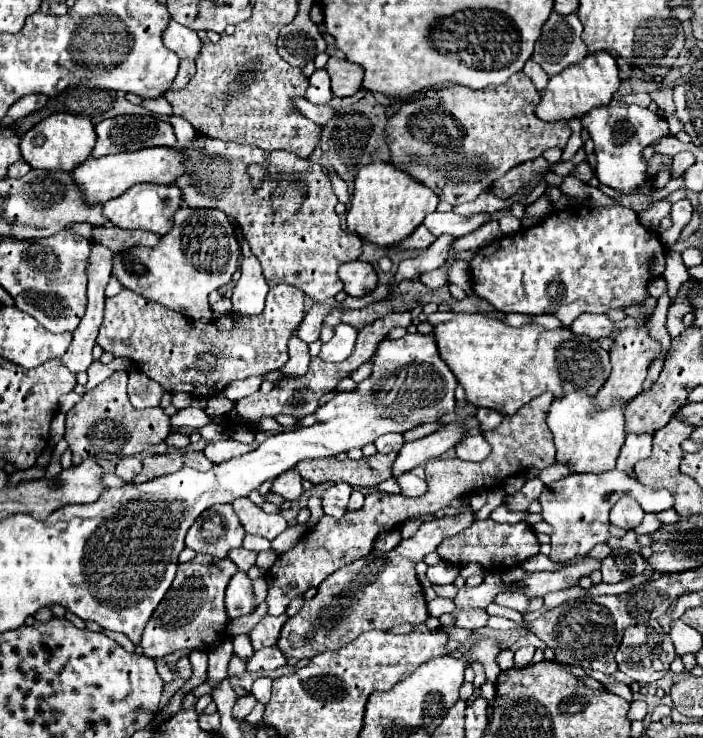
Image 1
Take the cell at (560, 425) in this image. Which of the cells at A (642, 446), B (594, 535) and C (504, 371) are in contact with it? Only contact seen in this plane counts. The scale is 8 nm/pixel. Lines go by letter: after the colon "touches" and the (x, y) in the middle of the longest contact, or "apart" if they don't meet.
A: touches (620, 450)
B: touches (594, 472)
C: touches (575, 389)

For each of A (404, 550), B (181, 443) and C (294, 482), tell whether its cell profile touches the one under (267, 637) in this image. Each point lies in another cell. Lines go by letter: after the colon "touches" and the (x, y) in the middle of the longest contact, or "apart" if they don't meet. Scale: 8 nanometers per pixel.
A: touches (280, 630)
B: apart
C: apart

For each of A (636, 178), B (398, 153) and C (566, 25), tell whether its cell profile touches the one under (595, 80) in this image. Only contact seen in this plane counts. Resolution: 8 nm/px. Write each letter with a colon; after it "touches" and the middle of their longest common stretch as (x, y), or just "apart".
A: touches (595, 107)
B: touches (543, 119)
C: touches (569, 65)

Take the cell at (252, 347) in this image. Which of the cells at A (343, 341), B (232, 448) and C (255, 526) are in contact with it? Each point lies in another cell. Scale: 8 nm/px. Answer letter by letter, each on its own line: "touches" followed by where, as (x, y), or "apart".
A: apart
B: apart
C: apart

